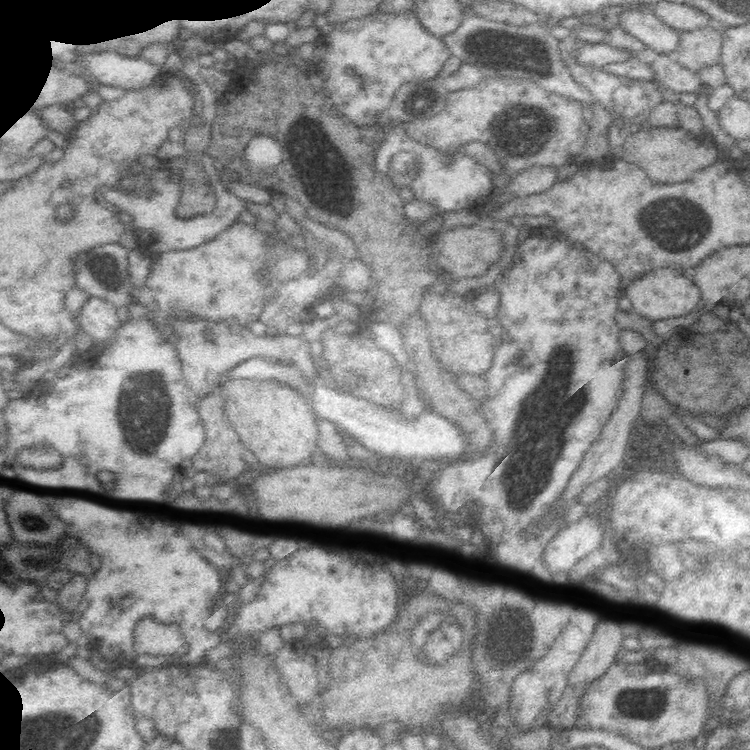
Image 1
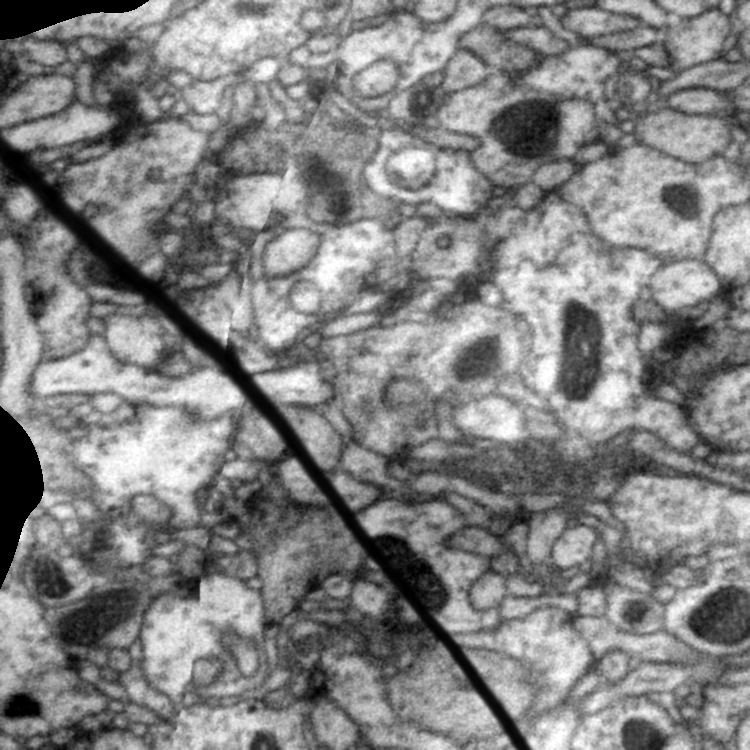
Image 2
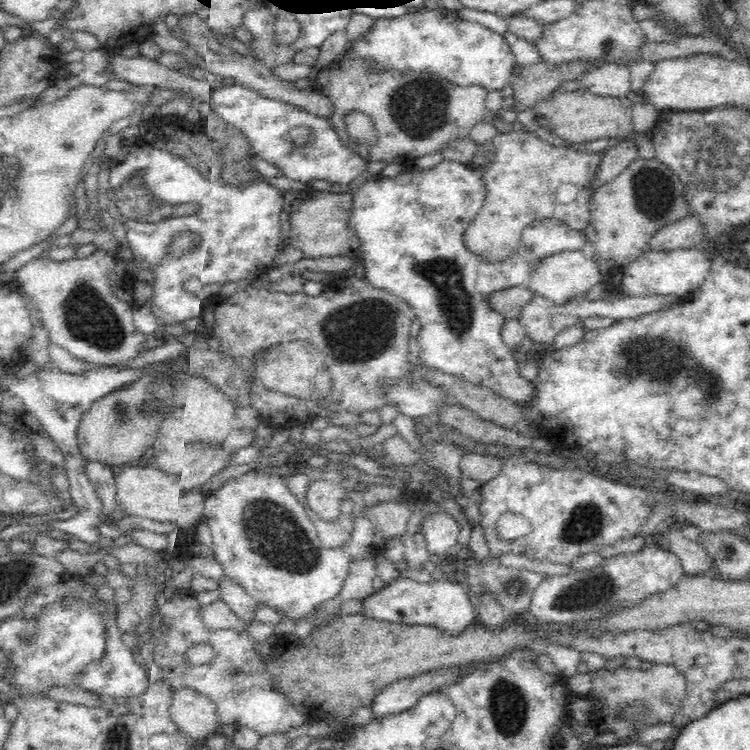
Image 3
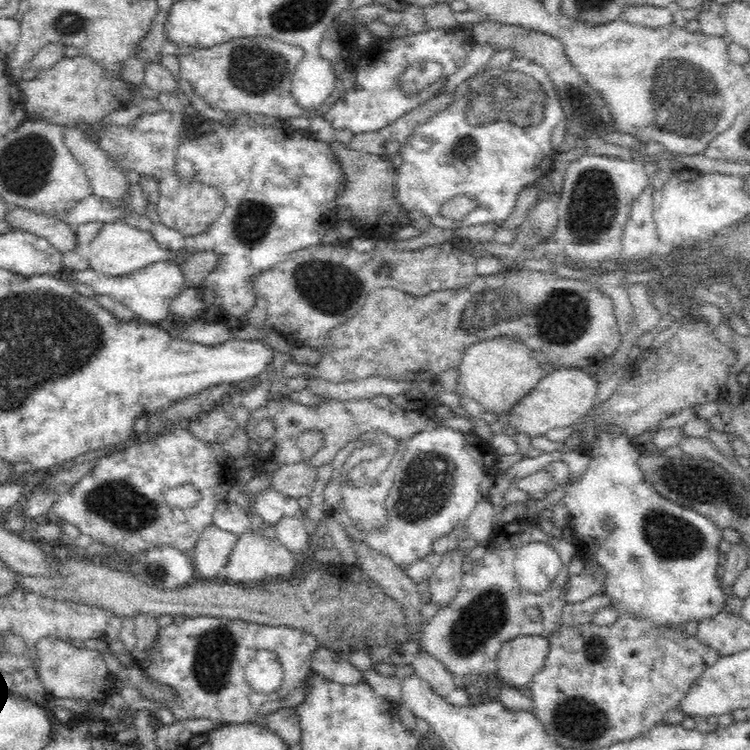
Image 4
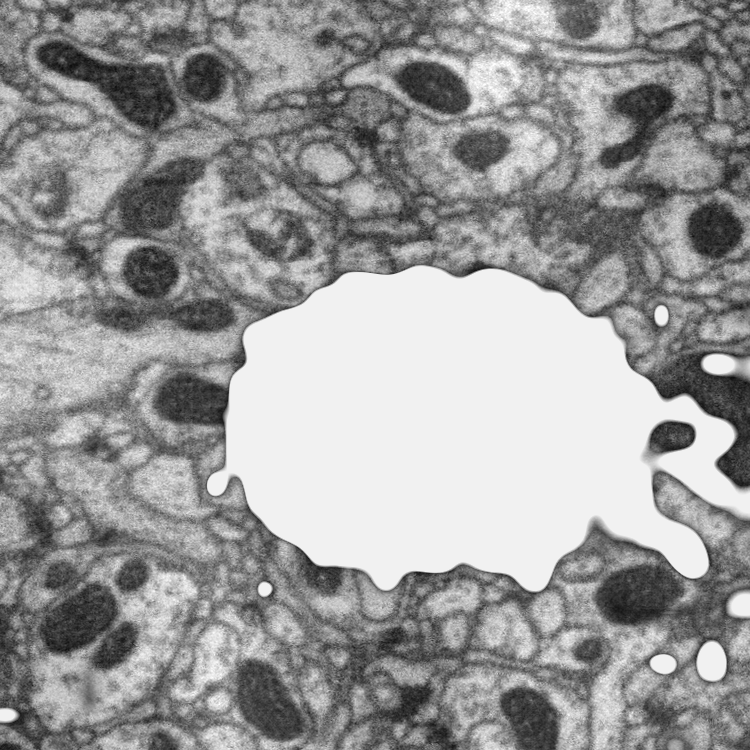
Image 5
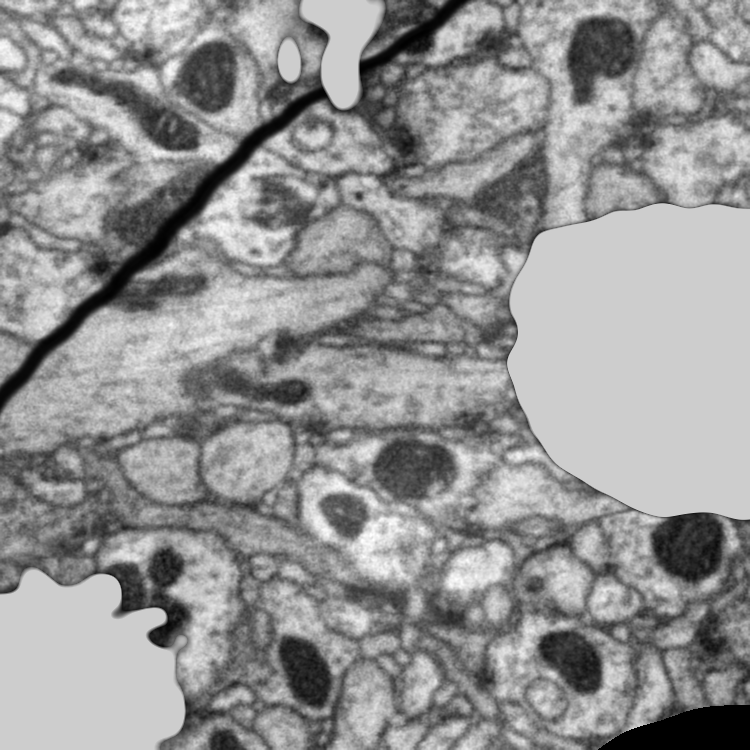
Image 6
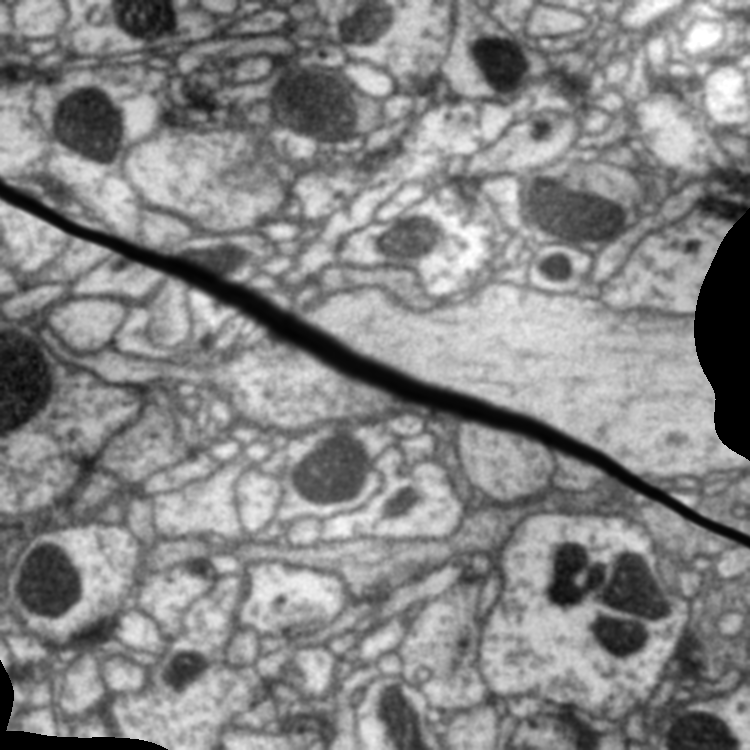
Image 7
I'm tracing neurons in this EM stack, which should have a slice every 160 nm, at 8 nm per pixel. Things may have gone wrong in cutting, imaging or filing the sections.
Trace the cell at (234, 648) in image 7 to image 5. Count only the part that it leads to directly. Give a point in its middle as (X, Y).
(453, 630)

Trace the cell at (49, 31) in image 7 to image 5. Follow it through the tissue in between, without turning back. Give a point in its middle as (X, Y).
(656, 10)

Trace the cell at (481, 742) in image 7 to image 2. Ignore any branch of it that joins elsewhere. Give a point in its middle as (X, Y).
(332, 726)

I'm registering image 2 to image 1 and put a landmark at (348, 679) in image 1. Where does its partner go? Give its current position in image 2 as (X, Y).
(387, 712)

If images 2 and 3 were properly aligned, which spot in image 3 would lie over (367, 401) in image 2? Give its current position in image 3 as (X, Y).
(255, 362)

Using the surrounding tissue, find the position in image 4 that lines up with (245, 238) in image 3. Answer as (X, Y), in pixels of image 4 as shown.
(436, 181)

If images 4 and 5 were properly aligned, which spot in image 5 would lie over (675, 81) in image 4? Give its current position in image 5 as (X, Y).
(61, 168)

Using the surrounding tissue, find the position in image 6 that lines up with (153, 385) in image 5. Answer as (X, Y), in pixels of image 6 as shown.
(159, 364)

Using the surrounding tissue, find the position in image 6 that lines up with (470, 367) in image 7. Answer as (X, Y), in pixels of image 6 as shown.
(232, 330)

